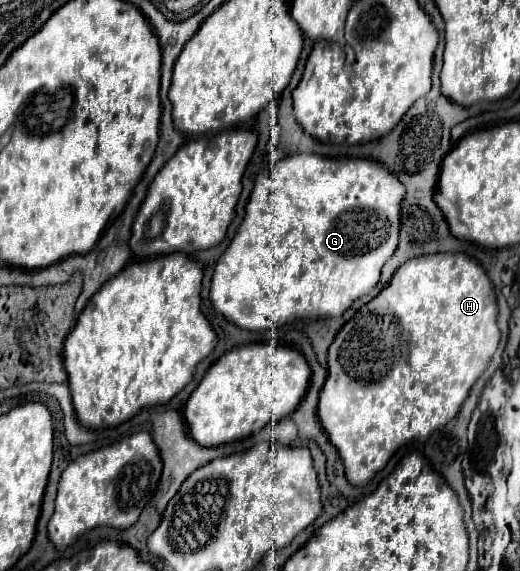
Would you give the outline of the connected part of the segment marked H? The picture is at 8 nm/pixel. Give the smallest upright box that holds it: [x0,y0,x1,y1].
[317,253,499,483]

